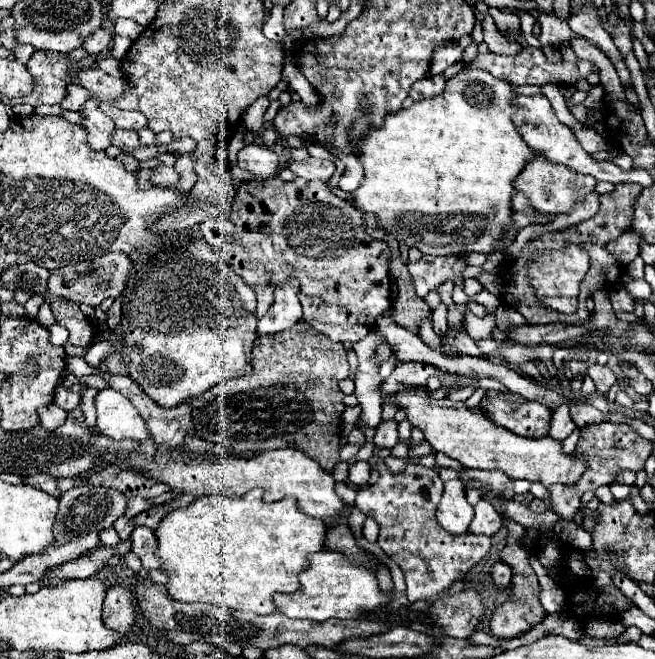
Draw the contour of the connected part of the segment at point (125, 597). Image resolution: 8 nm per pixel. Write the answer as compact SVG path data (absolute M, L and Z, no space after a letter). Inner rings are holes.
M112 585L104 599L104 623L116 631L128 629L136 619L134 595L124 585Z

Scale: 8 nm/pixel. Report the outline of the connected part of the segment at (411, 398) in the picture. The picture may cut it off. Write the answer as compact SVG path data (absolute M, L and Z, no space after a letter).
M404 389L386 401L398 403L398 407L406 409L408 421L422 429L426 441L434 447L434 451L442 451L452 459L458 459L466 467L476 469L500 469L510 479L526 479L532 483L542 483L544 487L560 485L560 479L576 481L582 477L586 463L580 455L566 455L562 451L562 441L546 437L546 439L524 439L519 435L498 427L484 413L468 409L464 401L452 401L448 397L440 401L428 399L428 389Z

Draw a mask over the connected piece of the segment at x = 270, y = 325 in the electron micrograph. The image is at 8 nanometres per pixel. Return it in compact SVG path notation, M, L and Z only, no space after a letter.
M296 277L286 279L274 291L274 305L258 321L258 335L282 333L302 319L302 305L298 299L300 283Z

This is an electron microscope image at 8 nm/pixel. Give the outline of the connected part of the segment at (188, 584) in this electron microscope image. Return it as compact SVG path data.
M252 489L240 497L206 495L196 499L188 507L168 513L154 533L158 537L158 555L164 561L162 569L170 579L166 587L176 601L202 601L230 609L246 609L258 615L270 615L276 611L274 593L298 591L298 575L306 571L308 555L326 549L328 527L322 519L304 515L298 501L286 497L276 503L266 503L262 499L262 489Z

